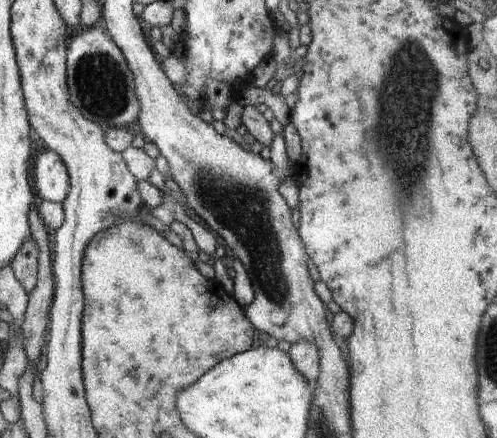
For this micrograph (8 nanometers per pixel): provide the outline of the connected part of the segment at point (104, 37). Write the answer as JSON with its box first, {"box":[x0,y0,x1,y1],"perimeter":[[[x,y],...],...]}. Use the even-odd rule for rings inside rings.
{"box":[66,26,139,130],"perimeter":[[[97,26],[83,28],[69,38],[66,54],[66,81],[72,105],[103,130],[119,127],[136,130],[139,101],[135,81],[118,46],[105,29]]]}

